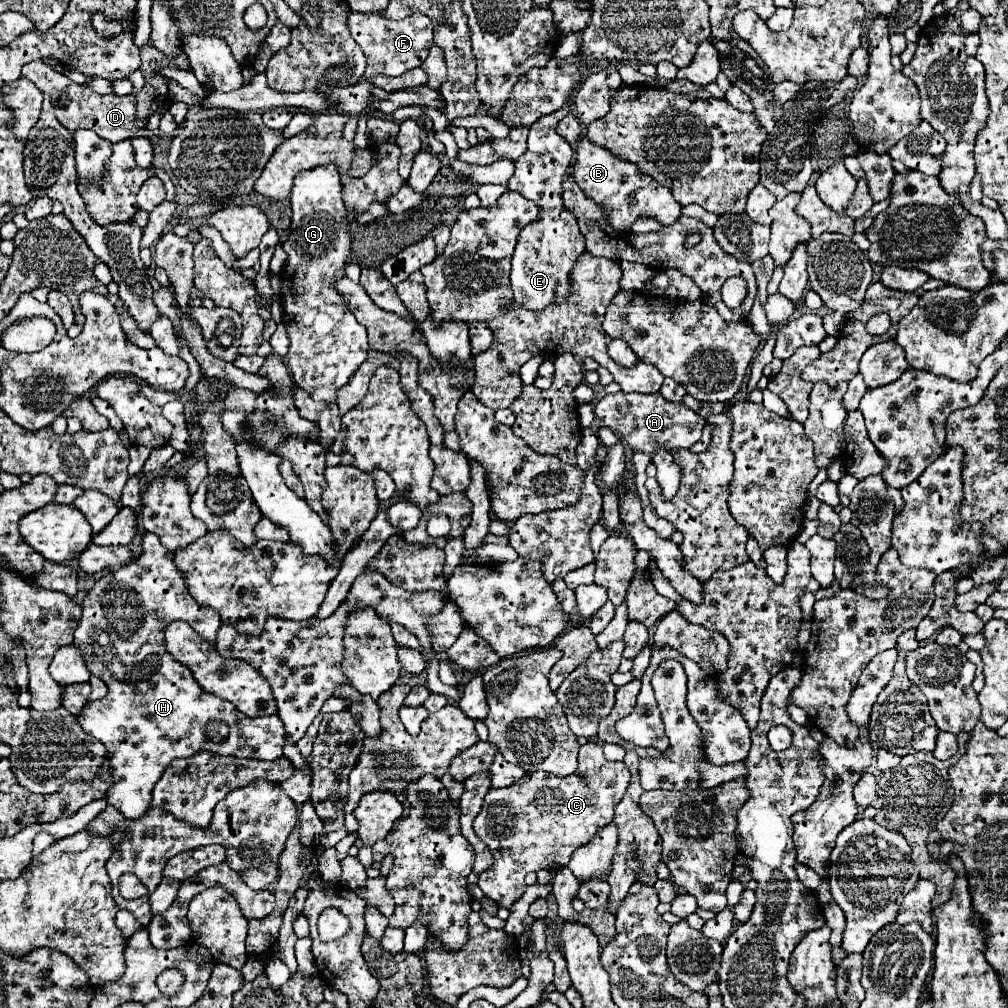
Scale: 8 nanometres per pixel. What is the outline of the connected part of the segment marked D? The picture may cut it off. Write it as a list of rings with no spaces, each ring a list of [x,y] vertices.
[[[32,61],[26,67],[22,67],[22,77],[30,79],[34,85],[40,87],[40,91],[44,93],[42,111],[52,113],[70,133],[74,133],[78,129],[92,129],[92,131],[96,131],[98,137],[102,137],[110,143],[118,143],[118,141],[132,139],[132,137],[140,135],[140,131],[144,131],[148,125],[148,119],[136,117],[134,95],[124,95],[124,97],[100,95],[86,85],[74,83],[72,79],[68,79],[66,75],[58,73],[56,69],[44,65],[42,61]]]

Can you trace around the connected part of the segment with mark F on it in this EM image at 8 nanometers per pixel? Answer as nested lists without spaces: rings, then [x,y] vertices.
[[[350,13],[348,15],[348,27],[354,37],[354,41],[362,47],[368,67],[366,67],[366,79],[384,73],[388,77],[404,75],[410,69],[416,69],[422,65],[422,59],[428,57],[432,43],[432,23],[422,13],[414,13],[402,21],[390,21],[382,15],[374,13]]]

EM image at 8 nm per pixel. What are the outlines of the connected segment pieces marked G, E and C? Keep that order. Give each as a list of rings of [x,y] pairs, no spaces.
[[[336,165],[302,171],[292,189],[292,231],[282,245],[288,253],[286,267],[280,273],[282,305],[286,311],[290,353],[288,367],[294,383],[308,391],[314,401],[336,403],[336,391],[344,387],[368,355],[366,329],[350,315],[342,297],[334,291],[336,279],[344,277],[350,255],[348,211],[342,201],[342,183]]]
[[[562,111],[544,115],[530,127],[528,149],[514,163],[514,175],[508,181],[508,189],[518,191],[526,199],[532,199],[542,207],[542,219],[526,225],[518,239],[512,257],[512,289],[514,299],[524,301],[526,309],[540,311],[550,303],[562,303],[570,291],[570,269],[578,255],[584,251],[584,239],[578,231],[578,223],[570,211],[562,207],[562,177],[572,165],[572,147],[556,133]]]
[[[588,741],[580,747],[578,773],[568,777],[556,777],[546,771],[526,773],[520,781],[504,789],[490,789],[484,797],[482,811],[474,819],[476,835],[488,845],[494,863],[478,877],[478,887],[496,905],[512,909],[512,903],[520,899],[524,891],[524,877],[530,871],[540,869],[560,869],[568,865],[570,855],[586,845],[602,827],[614,819],[614,807],[620,803],[626,787],[630,783],[630,771],[624,763],[612,763],[604,757],[602,747],[596,741]]]

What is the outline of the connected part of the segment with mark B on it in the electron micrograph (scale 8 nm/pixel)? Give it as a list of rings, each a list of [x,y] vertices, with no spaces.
[[[586,135],[576,145],[576,163],[572,177],[586,193],[586,197],[604,205],[604,211],[608,213],[608,223],[612,227],[630,229],[640,213],[656,217],[662,225],[672,225],[680,217],[682,207],[672,197],[670,189],[654,181],[650,175],[642,173],[634,163],[616,157],[600,145],[594,145]]]

